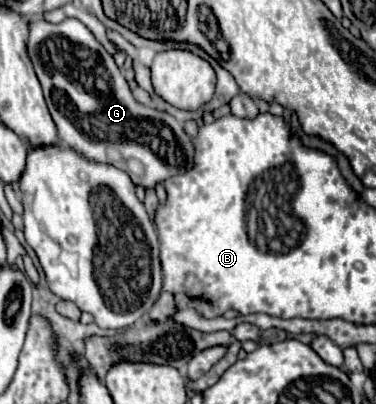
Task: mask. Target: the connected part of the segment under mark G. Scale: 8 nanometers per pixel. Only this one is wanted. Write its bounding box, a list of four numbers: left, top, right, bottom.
[28,19,194,189]

